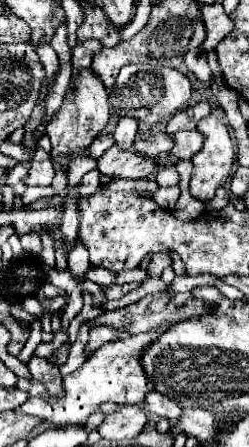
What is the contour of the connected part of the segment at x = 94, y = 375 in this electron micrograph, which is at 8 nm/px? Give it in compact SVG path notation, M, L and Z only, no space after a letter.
M159 327L147 333L139 333L139 335L129 335L125 339L101 345L77 371L73 371L71 375L63 379L63 387L67 391L63 399L49 397L49 401L45 401L41 397L29 397L29 401L25 403L25 413L41 415L45 419L45 425L49 429L55 429L55 427L65 427L65 425L85 425L85 419L91 413L95 413L103 401L111 401L117 405L143 403L145 395L153 391L153 383L147 379L139 359L143 351L147 349L147 345L159 339L163 331L167 331L167 327Z

